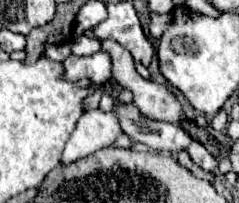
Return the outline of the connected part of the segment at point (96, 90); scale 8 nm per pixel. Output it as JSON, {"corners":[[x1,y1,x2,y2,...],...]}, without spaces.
{"corners":[[98,51,90,57,74,57,70,55,68,59,62,61,64,65,64,79,70,83,78,81,88,81,90,91,84,97,84,111,98,109,102,93,104,93,104,83,110,77,110,57,104,51]]}

